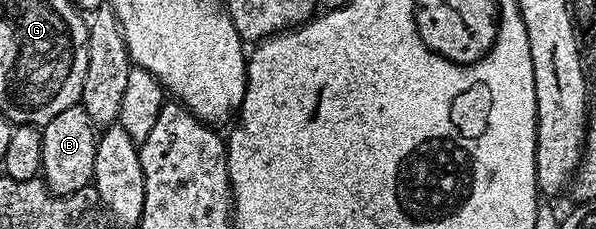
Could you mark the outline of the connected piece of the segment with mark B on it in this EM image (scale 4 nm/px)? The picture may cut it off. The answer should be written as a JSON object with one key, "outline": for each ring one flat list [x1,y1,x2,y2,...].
{"outline":[[82,104,66,107,59,115,50,119,41,129,42,180,56,197,67,197,88,188,93,181,93,159,95,158,95,142,97,126,89,119]]}

